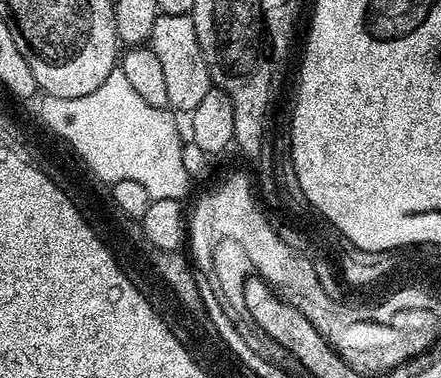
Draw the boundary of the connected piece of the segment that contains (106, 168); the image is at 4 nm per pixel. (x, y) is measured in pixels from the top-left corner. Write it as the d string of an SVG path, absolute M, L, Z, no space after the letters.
M116 67L108 79L92 91L92 95L84 95L80 99L53 97L40 114L40 119L45 128L53 127L74 141L102 177L140 183L155 201L182 201L192 187L192 180L182 158L184 137L182 139L178 134L173 116L173 112L147 103L132 88L132 83L124 79L121 68Z

